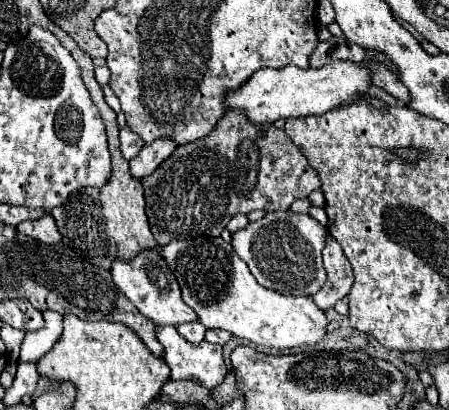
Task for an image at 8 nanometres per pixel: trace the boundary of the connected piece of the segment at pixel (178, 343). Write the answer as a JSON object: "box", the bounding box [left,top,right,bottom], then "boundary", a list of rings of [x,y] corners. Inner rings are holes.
{"box":[158,325,226,389],"boundary":[[[158,325],[158,341],[164,345],[164,361],[170,365],[170,379],[200,381],[206,389],[214,389],[226,377],[222,347],[202,341],[200,345],[186,343],[176,327]]]}

